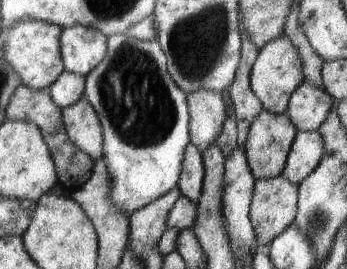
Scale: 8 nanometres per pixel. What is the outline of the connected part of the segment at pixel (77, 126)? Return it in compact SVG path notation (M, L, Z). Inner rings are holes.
M84 98L61 109L68 138L94 162L103 158L103 130L92 105Z

